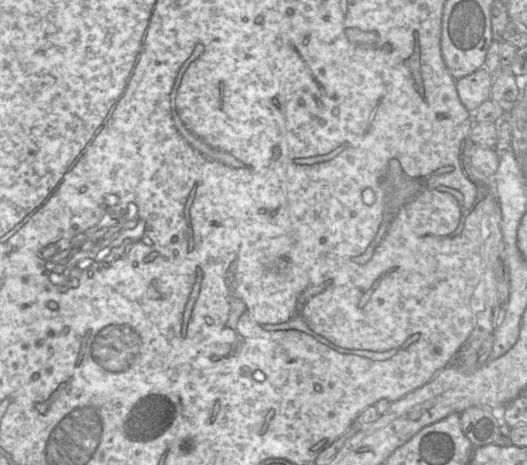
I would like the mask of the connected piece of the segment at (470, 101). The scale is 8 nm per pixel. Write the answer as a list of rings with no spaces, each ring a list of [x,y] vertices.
[[[485,67],[456,80],[456,89],[464,107],[473,113],[482,102],[490,99],[493,76]]]

